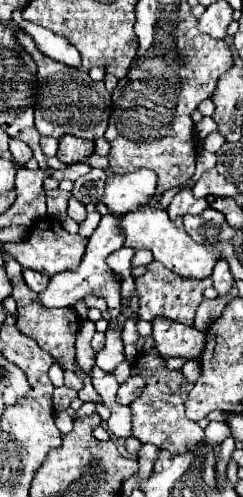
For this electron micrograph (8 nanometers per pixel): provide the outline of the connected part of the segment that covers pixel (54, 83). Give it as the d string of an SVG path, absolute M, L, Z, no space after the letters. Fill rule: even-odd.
M22 29L16 31L16 41L20 43L20 47L24 47L24 51L32 55L32 59L38 65L38 101L34 113L38 133L56 139L60 139L66 133L90 141L102 137L108 127L110 105L112 105L104 81L92 81L84 69L72 69L64 63L56 63L54 59L48 59L46 55L40 53L36 43L32 43L32 37Z

